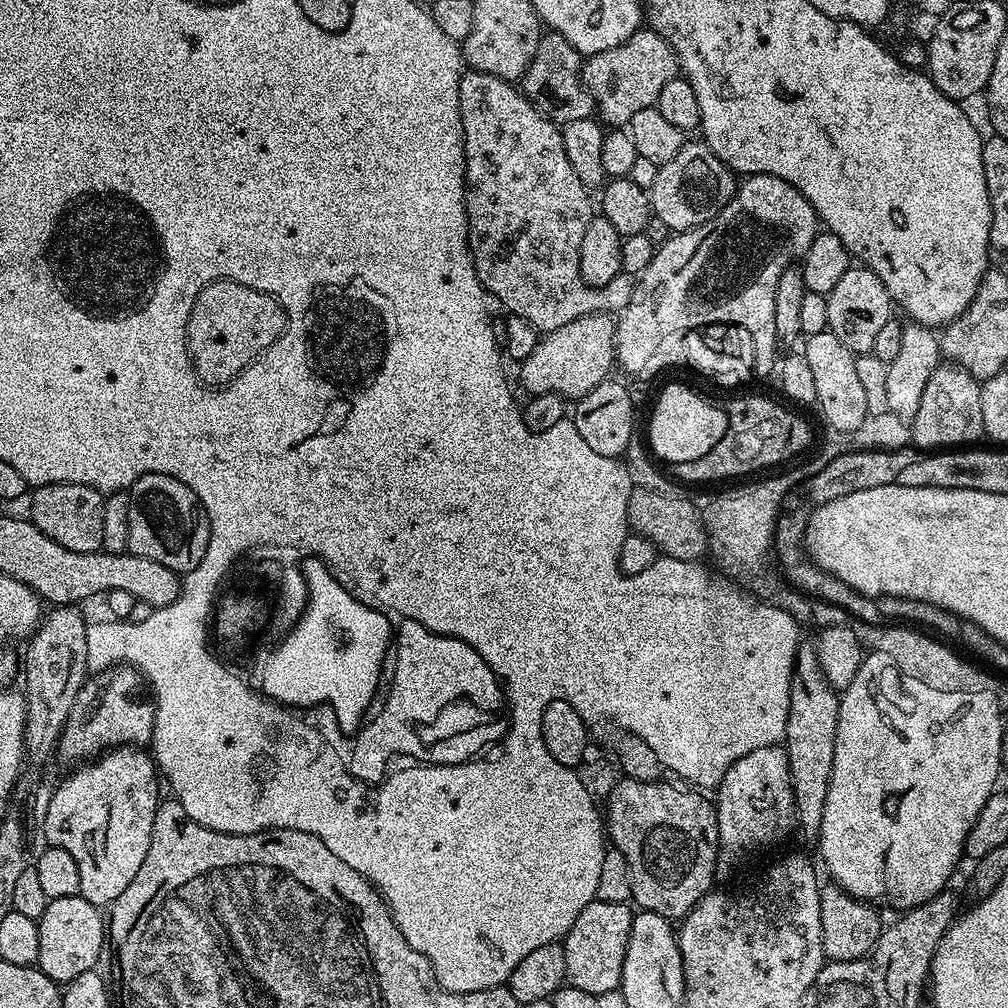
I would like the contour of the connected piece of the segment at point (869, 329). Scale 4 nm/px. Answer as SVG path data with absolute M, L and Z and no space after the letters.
M849 266L846 274L827 294L826 318L828 331L833 332L838 342L846 345L851 352L857 354L871 353L874 342L882 326L893 319L894 301L892 295L882 286L882 278L863 266Z

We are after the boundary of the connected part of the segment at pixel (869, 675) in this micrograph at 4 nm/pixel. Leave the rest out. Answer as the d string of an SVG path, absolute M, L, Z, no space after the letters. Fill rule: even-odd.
M871 656L868 659L868 664L860 664L858 666L858 674L854 674L854 682L850 682L850 686L842 689L840 696L840 709L838 710L837 720L837 736L834 738L834 760L833 770L829 776L829 789L826 793L825 810L822 813L821 834L818 845L818 852L824 859L824 864L828 867L828 872L833 881L849 895L853 896L856 900L865 901L873 906L881 906L880 904L889 904L892 908L897 910L907 910L910 908L918 907L922 903L926 903L930 899L947 889L950 882L948 879L952 876L952 871L956 868L956 863L962 860L964 856L964 843L966 842L966 834L970 834L970 826L974 826L974 822L978 818L978 814L982 814L982 806L986 806L986 802L994 795L994 789L997 787L996 779L1000 776L1002 765L1000 759L1002 758L1002 734L1006 731L1006 724L1000 717L1000 700L996 692L956 692L956 693L942 693L927 687L924 683L919 683L915 680L904 680L904 676L900 676L900 672L896 672L896 668L892 668L892 664L888 664L888 656Z

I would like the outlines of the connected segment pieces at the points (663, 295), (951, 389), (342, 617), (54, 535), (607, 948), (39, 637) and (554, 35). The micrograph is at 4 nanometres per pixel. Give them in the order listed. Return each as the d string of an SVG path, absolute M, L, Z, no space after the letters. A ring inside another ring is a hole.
M748 176L745 181L745 184L743 181L737 187L736 193L732 196L732 201L714 218L710 218L697 228L687 228L685 232L672 234L664 244L657 247L650 266L646 266L646 270L641 272L636 280L636 289L632 292L630 302L624 308L624 311L619 313L616 320L616 364L619 367L624 367L626 371L633 372L636 376L652 376L655 372L664 372L671 369L672 366L668 362L668 356L672 356L672 352L682 352L684 341L682 341L681 335L683 335L685 328L707 320L738 320L748 324L749 327L753 327L755 363L759 370L761 368L762 371L768 372L771 368L773 371L777 367L778 355L776 356L776 351L778 351L778 345L776 331L774 330L774 294L778 290L778 278L782 278L782 274L785 268L789 267L790 262L803 257L805 250L810 246L810 242L814 242L818 231L818 217L814 206L810 206L808 199L793 184L782 178L777 176Z
M942 362L930 374L926 390L922 390L922 402L918 414L910 422L911 443L922 450L956 450L961 446L972 446L976 439L984 436L982 409L978 394L980 381L951 362Z
M315 560L307 563L308 585L311 585L312 604L308 615L303 615L303 623L289 630L285 640L266 658L264 667L264 682L268 692L277 696L277 699L291 700L293 703L331 702L335 704L340 713L340 725L332 724L332 728L352 728L362 712L364 706L364 676L372 680L372 676L378 676L385 665L380 664L380 656L385 656L393 647L389 641L387 624L384 620L368 620L368 609L362 602L358 602L353 596L347 596L343 589L331 580L324 567ZM366 622L368 636L360 629L360 624Z
M41 484L31 496L30 519L38 526L38 530L42 530L42 534L46 534L46 538L75 552L98 552L103 549L102 514L105 493L85 484Z
M594 899L584 907L582 914L578 914L578 918L574 918L574 926L570 926L562 941L566 954L564 979L571 987L595 996L619 989L633 915L628 904Z
M56 606L52 613L41 619L40 627L32 633L27 641L28 649L22 652L22 680L28 687L26 691L26 722L24 723L24 754L29 765L44 764L48 755L57 751L60 743L60 732L64 728L66 718L70 718L70 706L74 706L74 698L79 694L84 685L88 663L86 662L86 634L89 621L84 620L76 606Z
M548 30L543 33L538 42L538 50L530 62L530 66L522 77L522 91L537 108L550 111L550 119L557 126L570 122L578 122L578 118L592 116L594 105L592 95L582 79L582 57L579 52L562 38L562 34Z

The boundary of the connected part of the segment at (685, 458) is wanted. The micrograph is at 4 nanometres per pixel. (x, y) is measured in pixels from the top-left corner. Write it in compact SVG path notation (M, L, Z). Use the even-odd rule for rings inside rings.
M668 384L661 390L652 408L646 444L657 461L665 460L669 466L675 466L682 462L694 462L694 458L702 458L702 454L710 454L727 429L728 413L721 405L719 408L711 404L706 397L699 396L684 384Z

